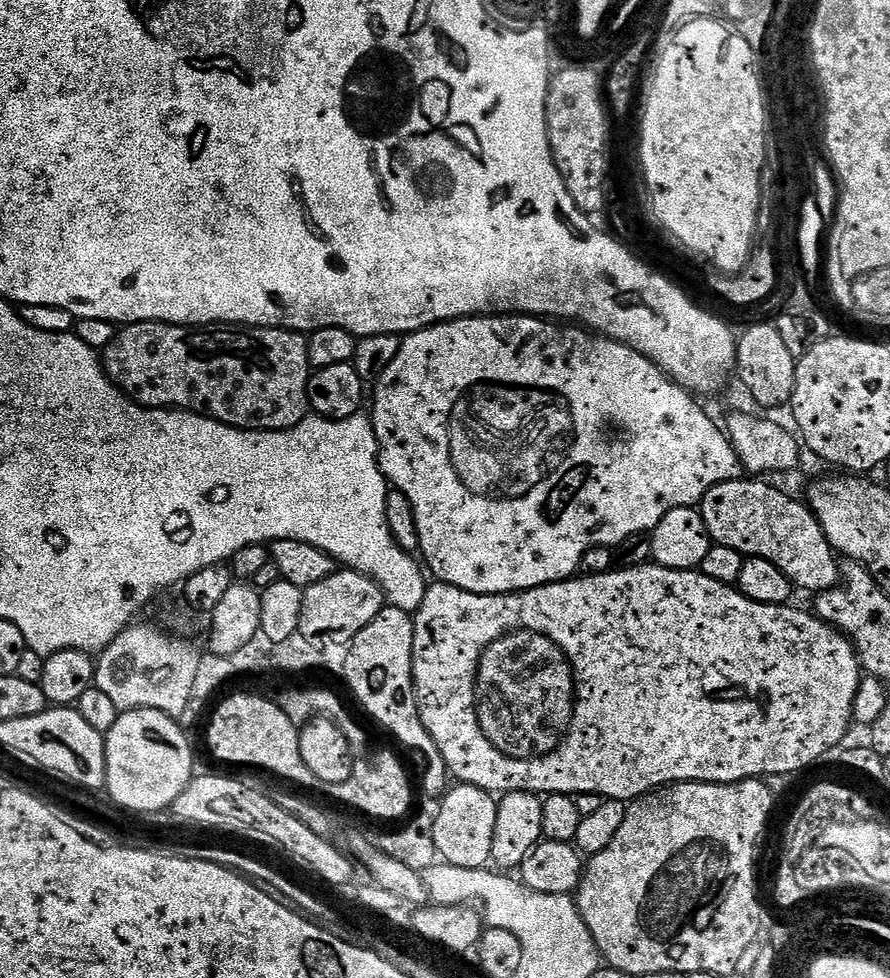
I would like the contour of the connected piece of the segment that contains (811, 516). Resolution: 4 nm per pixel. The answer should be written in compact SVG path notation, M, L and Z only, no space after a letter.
M763 479L727 480L704 495L698 511L713 541L730 546L730 550L738 550L746 558L757 556L774 562L797 589L805 588L811 594L819 594L835 588L842 579L842 568L839 563L836 565L837 553L830 546L811 507L760 480Z

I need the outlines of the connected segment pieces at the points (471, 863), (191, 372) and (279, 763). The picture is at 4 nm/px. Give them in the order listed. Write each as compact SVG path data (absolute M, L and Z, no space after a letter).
M457 783L449 787L440 800L438 818L434 822L437 857L454 866L485 867L492 858L494 822L498 822L498 800L493 793L469 784Z
M147 320L144 324L129 324L124 332L108 349L103 349L104 370L128 396L143 408L174 408L181 412L198 412L211 416L213 420L229 424L231 428L249 428L251 432L281 432L298 426L309 415L308 381L310 379L310 357L308 355L308 336L290 332L286 328L253 328L251 326L181 326L179 324L158 324Z
M228 696L216 708L208 724L208 744L220 760L228 764L249 764L265 768L284 780L293 780L304 788L321 787L310 766L302 758L300 728L283 713L275 699L264 696Z

